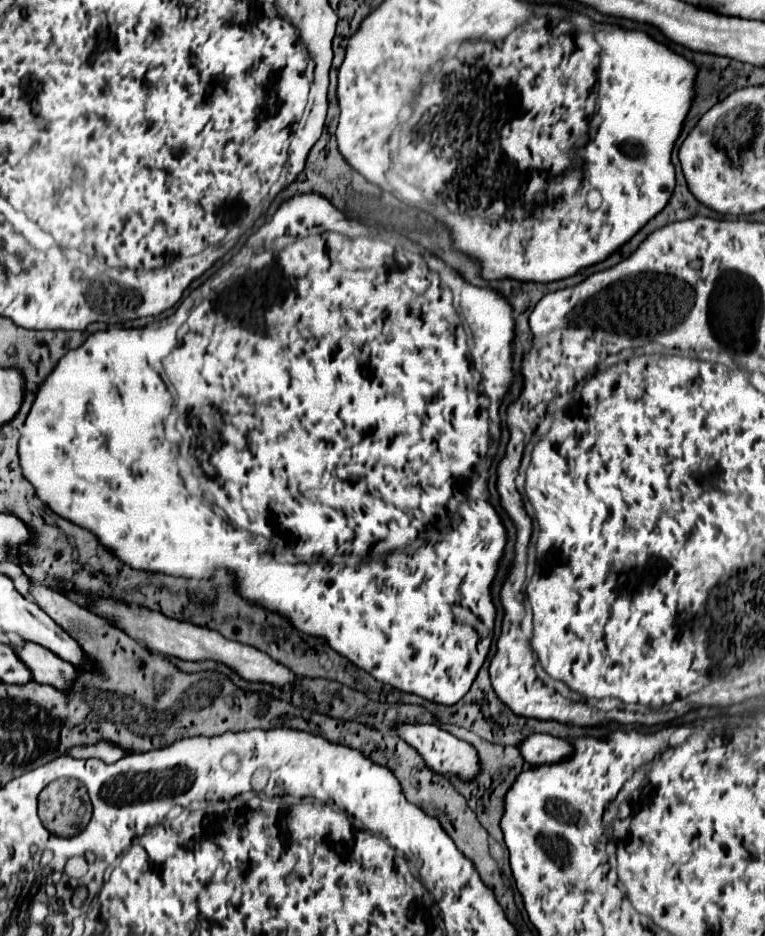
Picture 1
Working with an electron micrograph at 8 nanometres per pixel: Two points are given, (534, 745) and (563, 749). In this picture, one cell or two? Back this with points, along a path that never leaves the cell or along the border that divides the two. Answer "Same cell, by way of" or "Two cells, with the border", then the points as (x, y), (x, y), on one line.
Same cell, by way of (559, 746)

